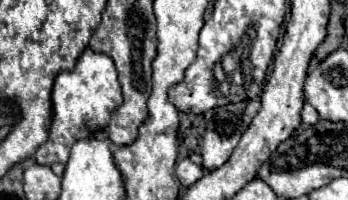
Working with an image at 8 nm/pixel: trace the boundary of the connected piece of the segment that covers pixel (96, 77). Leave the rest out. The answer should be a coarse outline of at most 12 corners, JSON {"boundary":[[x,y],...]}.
{"boundary":[[84,50],[52,88],[36,162],[66,164],[122,102],[114,62]]}

